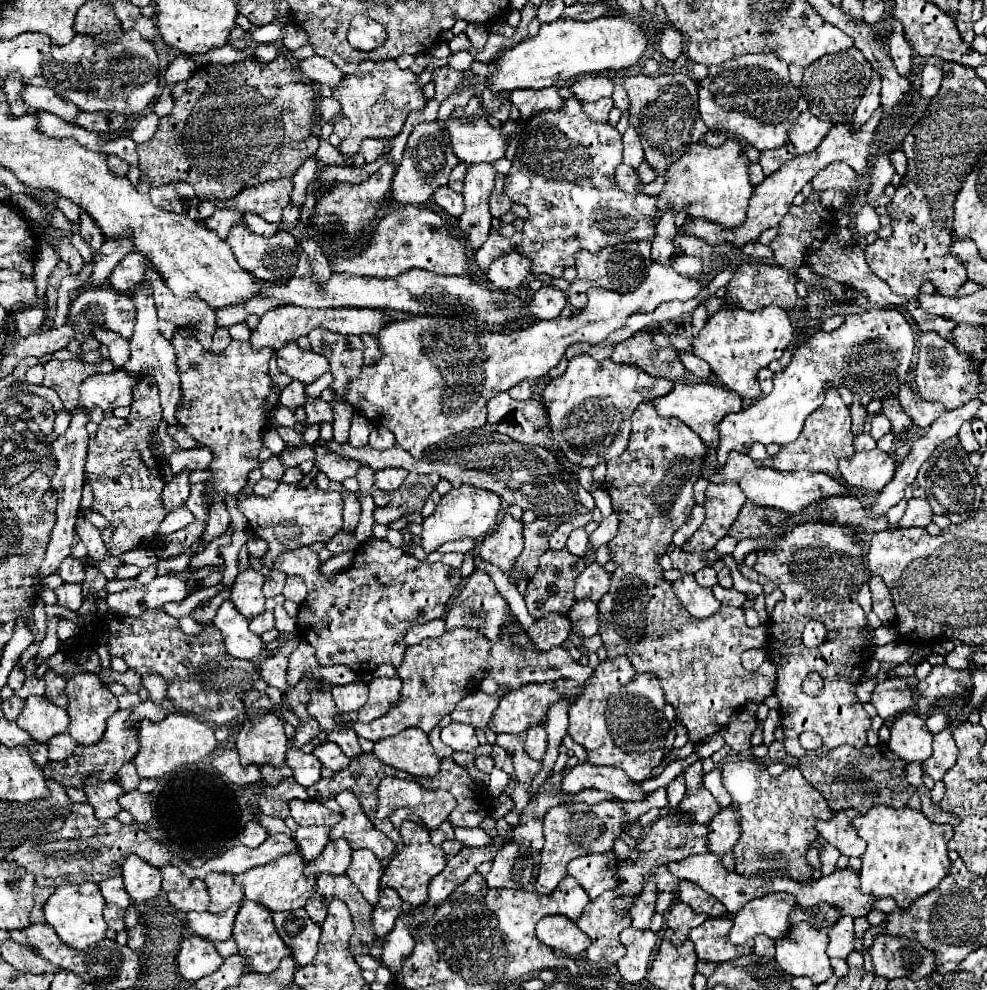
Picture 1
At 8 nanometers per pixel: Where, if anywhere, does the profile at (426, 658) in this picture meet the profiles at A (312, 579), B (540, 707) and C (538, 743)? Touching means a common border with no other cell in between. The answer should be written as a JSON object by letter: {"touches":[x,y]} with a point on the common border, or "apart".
{"A":{"touches":[402,656]},"B":{"touches":[547,681]},"C":"apart"}

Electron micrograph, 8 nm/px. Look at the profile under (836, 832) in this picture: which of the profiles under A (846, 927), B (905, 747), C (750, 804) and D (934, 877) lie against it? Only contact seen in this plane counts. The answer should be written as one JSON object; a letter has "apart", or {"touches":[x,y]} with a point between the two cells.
{"A":"apart","B":"apart","C":{"touches":[821,819]},"D":{"touches":[859,836]}}

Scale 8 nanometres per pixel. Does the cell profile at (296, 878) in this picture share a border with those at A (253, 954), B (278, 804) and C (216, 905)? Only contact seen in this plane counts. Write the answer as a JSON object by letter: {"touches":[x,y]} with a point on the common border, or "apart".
{"A":{"touches":[258,904]},"B":"apart","C":{"touches":[238,884]}}

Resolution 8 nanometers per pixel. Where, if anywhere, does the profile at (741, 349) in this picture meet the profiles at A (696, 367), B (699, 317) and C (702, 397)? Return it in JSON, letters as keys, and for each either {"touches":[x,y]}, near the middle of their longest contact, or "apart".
{"A":{"touches":[704,361]},"B":{"touches":[701,329]},"C":{"touches":[732,390]}}

